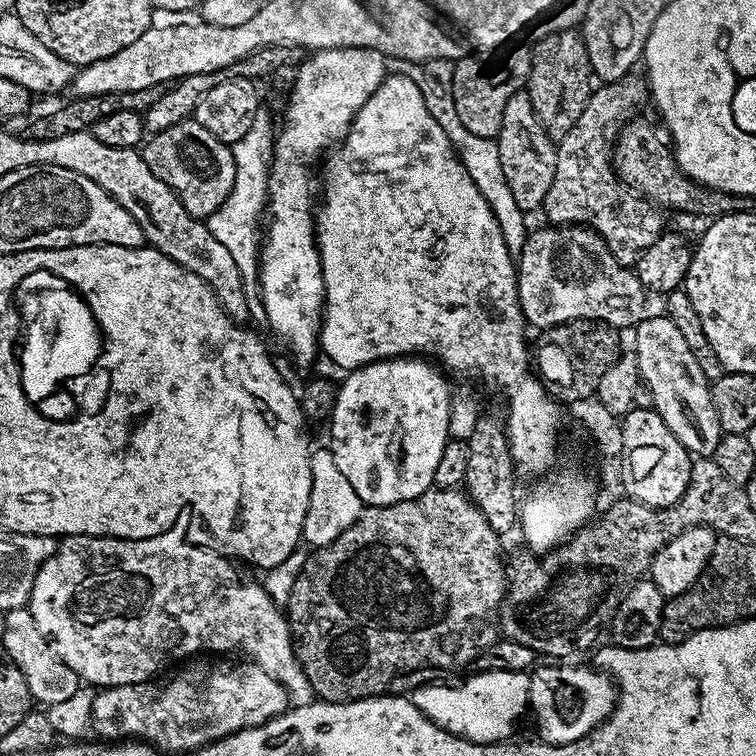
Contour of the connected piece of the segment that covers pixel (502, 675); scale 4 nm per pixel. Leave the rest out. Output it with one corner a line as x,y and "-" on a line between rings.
477,671
456,686
447,682
427,684
411,692
409,700
437,727
476,744
493,744
507,741
524,712
527,713
530,674
522,671

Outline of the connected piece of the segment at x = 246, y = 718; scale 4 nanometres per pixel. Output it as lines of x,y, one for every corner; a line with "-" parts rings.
192,658
172,670
177,672
169,671
140,684
99,689
92,699
91,731
108,740
133,738
161,750
186,754
288,711
287,688
266,674
262,666
255,662
231,664
228,660

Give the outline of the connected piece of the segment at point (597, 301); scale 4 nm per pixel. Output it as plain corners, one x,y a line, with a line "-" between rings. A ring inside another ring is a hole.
543,226
531,233
516,264
516,285
525,321
541,330
571,324
574,320
610,321
617,330
635,329
645,319
646,290
631,267
621,264
597,232
587,226

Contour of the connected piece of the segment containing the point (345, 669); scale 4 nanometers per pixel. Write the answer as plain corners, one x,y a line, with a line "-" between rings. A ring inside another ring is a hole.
431,487
417,498
397,504
378,506
373,504
365,507
356,523
350,525
334,542
309,551
308,561
298,574
294,588
290,591
286,605
288,625
292,631
292,643
296,645
296,657
310,682
313,693
319,699
331,704
345,704
351,700
361,700
371,696
379,696
388,692
390,682
399,672
409,672
419,668
464,668
478,659
485,650
498,639
498,613
500,603
508,591
508,568
506,560
500,557
501,533
495,532
486,522
486,514
476,501
460,488

